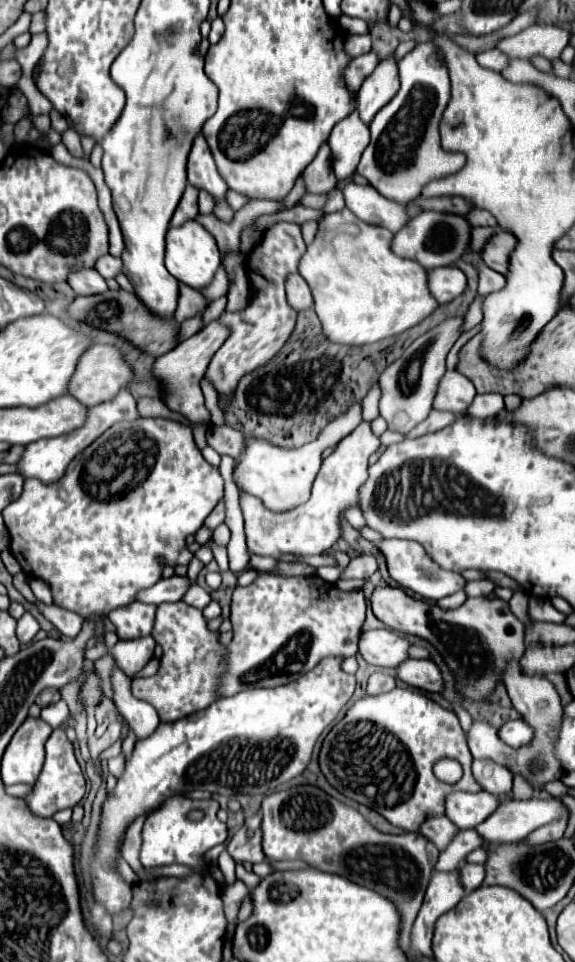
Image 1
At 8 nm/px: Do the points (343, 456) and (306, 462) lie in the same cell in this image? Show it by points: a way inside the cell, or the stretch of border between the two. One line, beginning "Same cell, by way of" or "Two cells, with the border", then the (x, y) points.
Two cells, with the border (241, 492), (258, 497), (271, 510), (277, 512), (287, 511), (297, 507), (299, 504), (305, 503), (309, 499), (314, 479), (319, 473), (323, 460)

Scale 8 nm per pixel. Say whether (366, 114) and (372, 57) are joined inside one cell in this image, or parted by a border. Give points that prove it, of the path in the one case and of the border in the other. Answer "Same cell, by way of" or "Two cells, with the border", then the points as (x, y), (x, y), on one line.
Two cells, with the border (356, 92), (362, 86), (362, 83), (374, 72), (374, 69), (376, 69), (376, 67), (378, 67), (378, 65), (381, 63), (381, 58)

